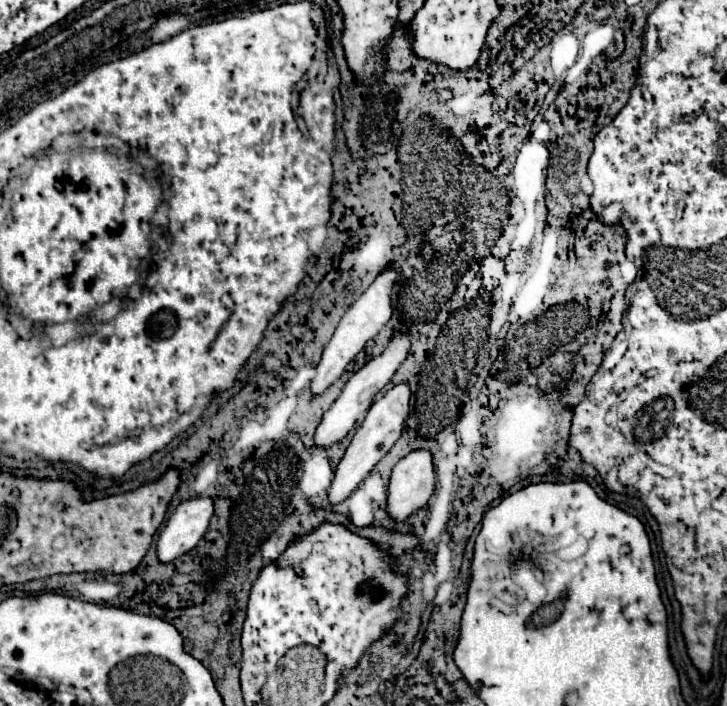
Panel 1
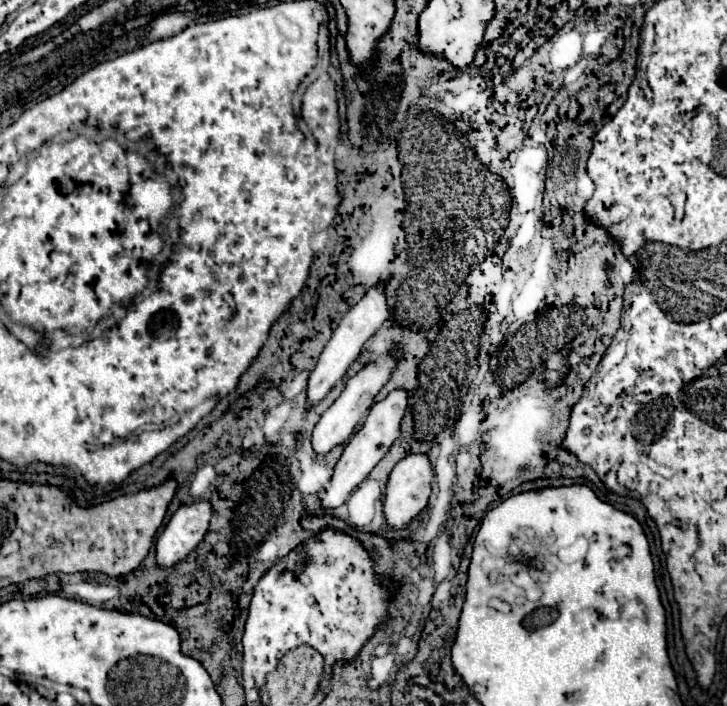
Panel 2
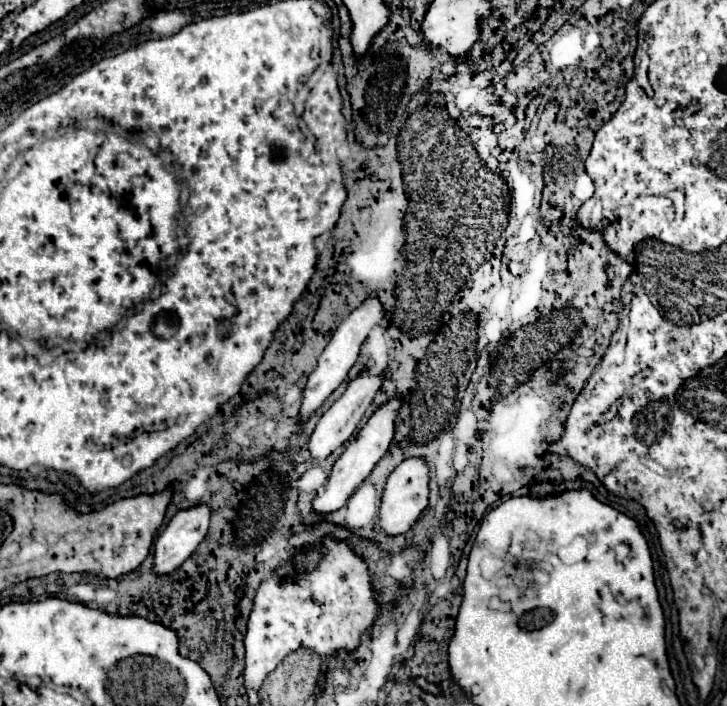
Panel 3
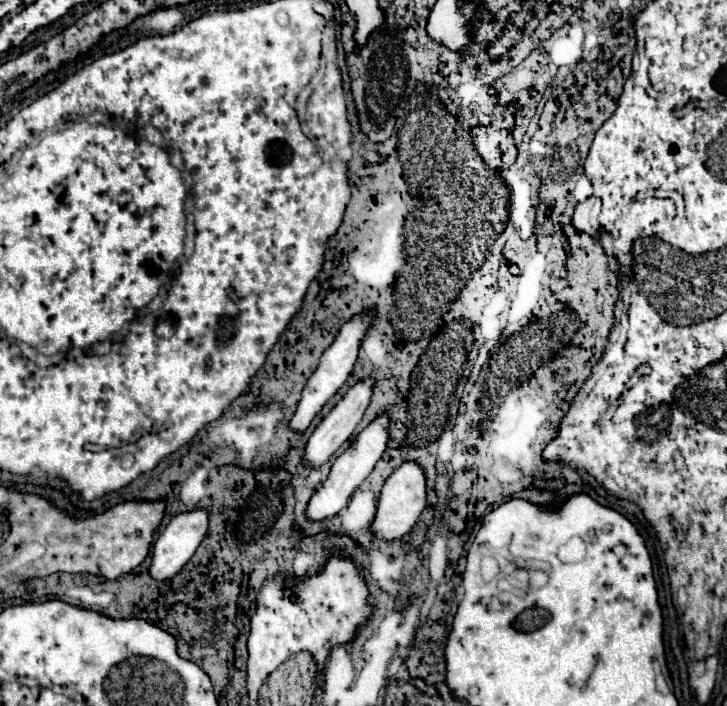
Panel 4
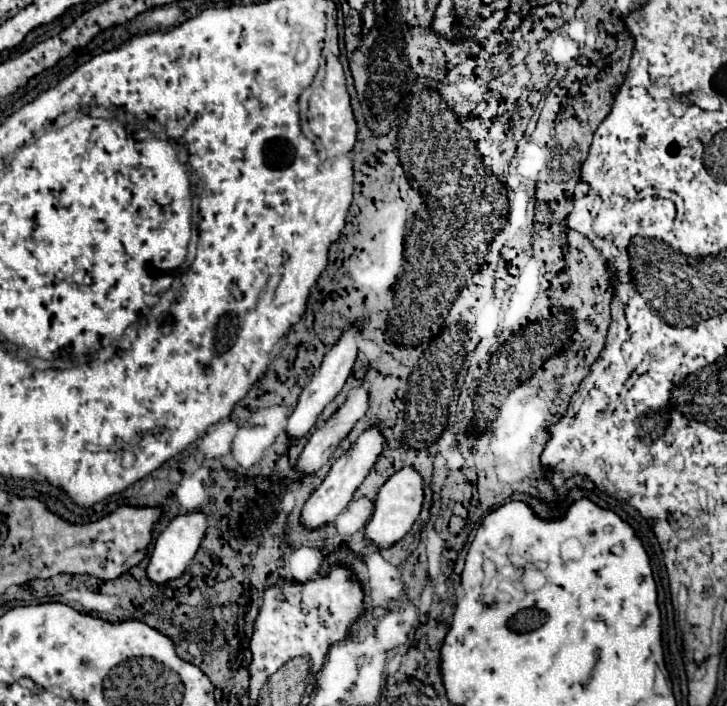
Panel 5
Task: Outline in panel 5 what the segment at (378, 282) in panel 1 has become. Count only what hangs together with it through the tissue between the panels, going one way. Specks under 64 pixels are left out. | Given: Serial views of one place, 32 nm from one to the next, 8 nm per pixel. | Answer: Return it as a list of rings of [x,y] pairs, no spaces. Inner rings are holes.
[[[348,328],[348,330],[342,334],[342,338],[338,340],[338,344],[332,346],[332,350],[324,356],[320,370],[314,374],[314,378],[310,380],[310,384],[308,384],[308,386],[304,388],[304,392],[300,394],[300,400],[298,400],[298,404],[296,404],[296,408],[294,408],[294,412],[290,414],[288,424],[286,424],[286,436],[288,436],[290,442],[292,442],[292,440],[306,438],[306,436],[310,434],[310,430],[314,428],[316,418],[318,418],[318,416],[322,414],[322,410],[326,408],[326,404],[332,402],[332,400],[338,396],[338,392],[342,390],[346,378],[350,376],[350,370],[352,370],[352,366],[354,366],[356,352],[358,352],[358,350],[356,350],[356,332],[358,332],[356,328]]]

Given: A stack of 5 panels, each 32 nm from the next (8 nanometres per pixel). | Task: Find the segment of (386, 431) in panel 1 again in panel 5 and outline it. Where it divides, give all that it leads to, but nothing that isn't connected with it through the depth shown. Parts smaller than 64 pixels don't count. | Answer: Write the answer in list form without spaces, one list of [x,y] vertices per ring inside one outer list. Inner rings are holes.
[[[370,428],[366,430],[364,434],[358,436],[356,444],[352,444],[352,448],[340,456],[334,464],[332,464],[332,470],[328,472],[328,476],[322,480],[322,484],[312,492],[312,496],[306,500],[304,508],[302,508],[302,514],[300,514],[300,520],[302,524],[308,528],[308,530],[318,530],[318,528],[324,528],[326,524],[334,522],[342,510],[348,506],[348,502],[352,500],[358,484],[362,484],[364,476],[368,476],[372,464],[376,462],[376,456],[380,454],[382,450],[382,444],[384,444],[384,436],[380,436],[380,432],[376,432],[376,428]]]

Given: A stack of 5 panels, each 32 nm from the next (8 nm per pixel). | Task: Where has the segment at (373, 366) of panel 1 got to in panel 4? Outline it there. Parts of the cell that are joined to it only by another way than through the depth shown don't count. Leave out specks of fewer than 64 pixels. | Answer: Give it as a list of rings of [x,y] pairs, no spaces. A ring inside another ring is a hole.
[[[366,380],[366,382],[358,382],[354,384],[348,394],[336,404],[336,408],[316,426],[316,430],[312,432],[306,448],[304,448],[304,456],[302,456],[302,464],[310,466],[310,468],[320,468],[322,464],[328,462],[328,458],[350,438],[350,434],[354,432],[356,424],[360,422],[360,418],[364,416],[368,404],[370,404],[370,398],[372,398],[372,382]]]

